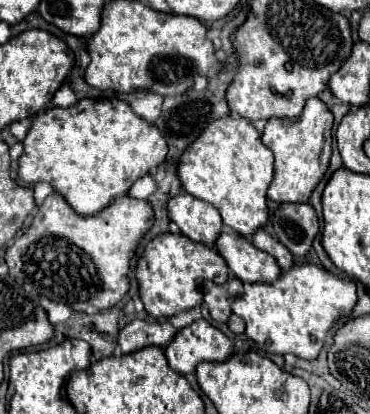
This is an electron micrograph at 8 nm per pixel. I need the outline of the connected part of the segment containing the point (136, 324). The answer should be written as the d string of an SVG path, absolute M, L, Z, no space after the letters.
M134 319L132 323L128 323L120 335L118 335L118 345L122 349L124 355L134 353L138 349L144 349L148 345L156 345L156 347L166 347L176 335L174 325L168 319L162 321L154 321L154 323L146 323L142 319Z

